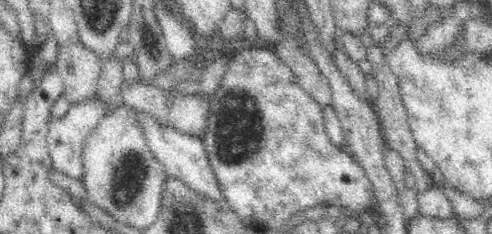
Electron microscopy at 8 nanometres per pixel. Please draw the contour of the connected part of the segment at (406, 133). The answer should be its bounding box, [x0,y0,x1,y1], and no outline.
[367,44,433,193]

